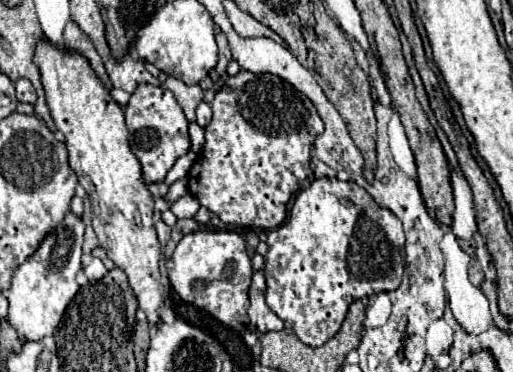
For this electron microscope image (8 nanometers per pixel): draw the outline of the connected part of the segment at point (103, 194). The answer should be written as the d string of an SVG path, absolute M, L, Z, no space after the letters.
M47 37L39 39L33 53L33 63L39 67L41 83L45 89L47 105L57 131L63 133L63 141L69 151L69 167L75 171L79 185L85 189L93 209L93 229L99 237L99 245L107 251L107 257L127 273L129 285L137 295L139 307L145 311L149 323L159 321L159 307L163 303L163 293L159 287L159 241L153 227L153 197L141 179L141 165L133 157L127 141L127 127L123 119L123 109L111 97L109 89L99 81L97 73L89 65L87 57L79 51L57 49Z

